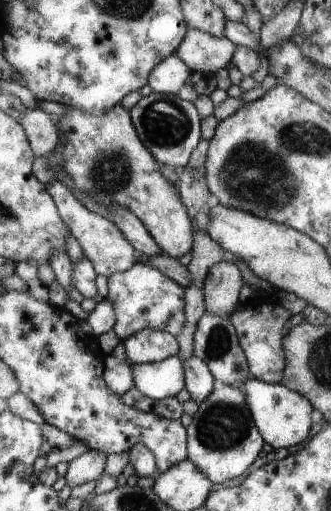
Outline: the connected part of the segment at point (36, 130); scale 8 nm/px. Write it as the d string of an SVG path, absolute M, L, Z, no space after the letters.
M28 107L24 117L19 120L28 127L28 135L32 135L32 145L36 147L35 157L48 155L56 147L58 134L54 131L51 121L48 113Z

